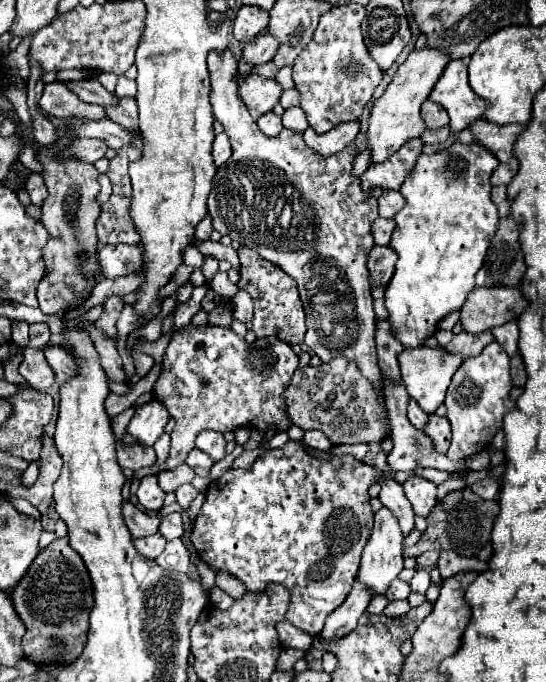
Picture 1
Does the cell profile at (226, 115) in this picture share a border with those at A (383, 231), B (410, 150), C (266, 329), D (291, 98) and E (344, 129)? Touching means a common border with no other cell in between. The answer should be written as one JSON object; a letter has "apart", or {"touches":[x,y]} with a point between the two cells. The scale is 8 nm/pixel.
{"A":{"touches":[370,231]},"B":{"touches":[369,190]},"C":{"touches":[287,275]},"D":"apart","E":{"touches":[320,153]}}

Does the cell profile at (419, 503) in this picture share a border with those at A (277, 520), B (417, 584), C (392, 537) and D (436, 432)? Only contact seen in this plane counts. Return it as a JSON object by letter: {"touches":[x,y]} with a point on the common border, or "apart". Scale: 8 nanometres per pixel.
{"A":{"touches":[422,476]},"B":"apart","C":"apart","D":"apart"}

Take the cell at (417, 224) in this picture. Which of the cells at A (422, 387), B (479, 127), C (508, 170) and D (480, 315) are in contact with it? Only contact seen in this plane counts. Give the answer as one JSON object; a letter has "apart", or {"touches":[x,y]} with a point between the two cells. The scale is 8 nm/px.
{"A":{"touches":[414,348]},"B":{"touches":[488,151]},"C":{"touches":[491,174]},"D":{"touches":[466,297]}}

